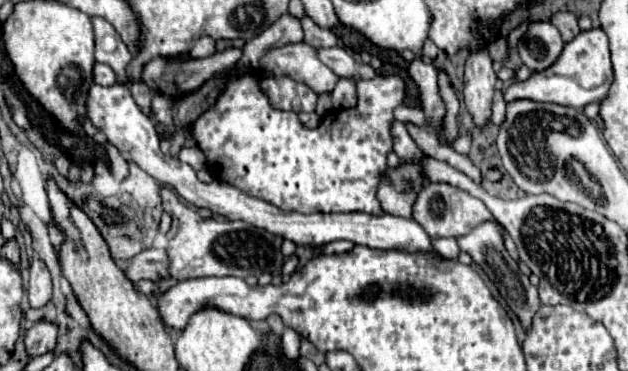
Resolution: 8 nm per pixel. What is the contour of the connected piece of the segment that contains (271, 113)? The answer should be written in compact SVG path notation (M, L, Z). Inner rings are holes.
M249 73L249 83L245 83L243 79L245 75L231 74L227 77L226 87L223 89L223 93L219 95L219 99L215 101L215 105L211 109L207 109L191 127L191 135L195 137L195 143L197 147L205 153L205 159L207 159L207 169L209 173L223 181L223 183L229 183L253 197L259 197L263 201L269 201L277 207L281 207L283 211L299 211L299 213L351 213L351 211L361 211L361 213L383 213L381 211L381 205L375 197L377 193L377 187L379 187L379 181L381 181L381 171L387 167L387 153L393 149L393 139L391 139L391 121L393 121L393 109L397 105L403 103L403 91L405 91L405 85L401 81L401 77L397 75L389 75L389 77L383 77L383 75L377 75L375 79L369 79L369 81L359 81L357 83L357 95L359 95L359 103L355 109L343 109L341 113L331 112L326 115L317 129L307 129L301 125L301 121L297 119L297 113L293 111L281 111L281 109L275 109L271 103L269 103L269 97L263 93L261 89L261 79L257 75L251 75Z

